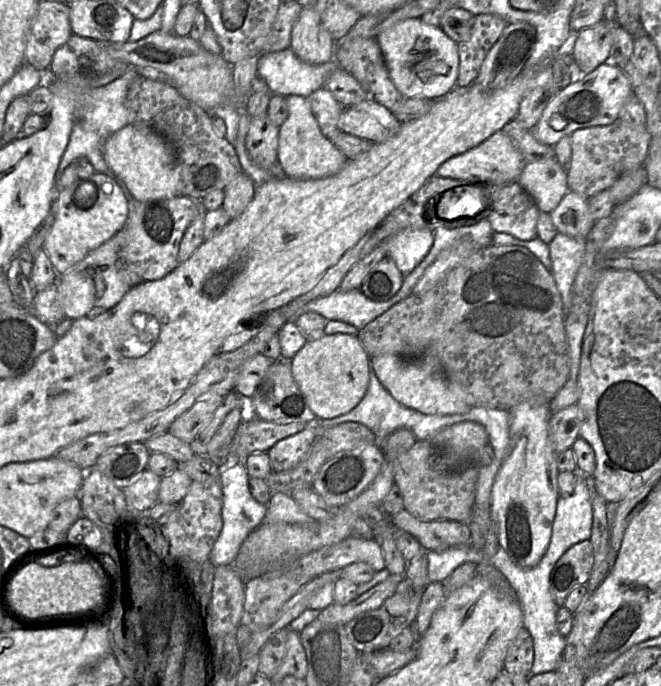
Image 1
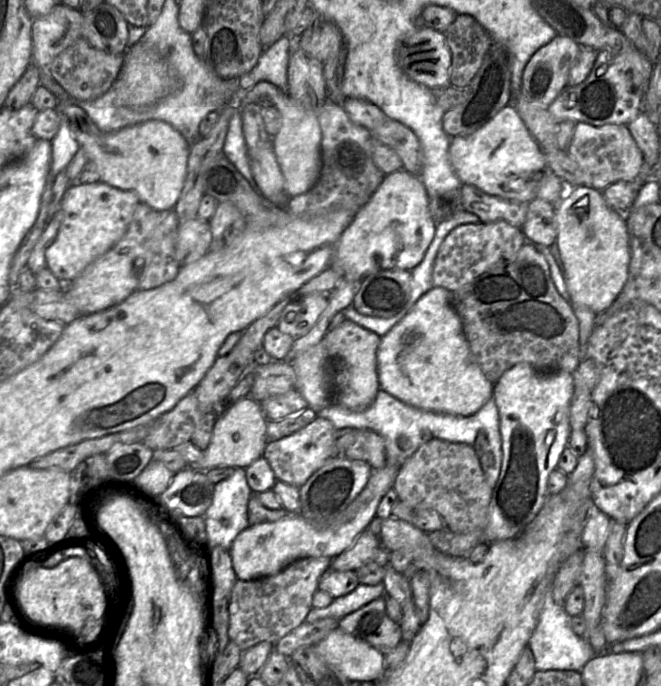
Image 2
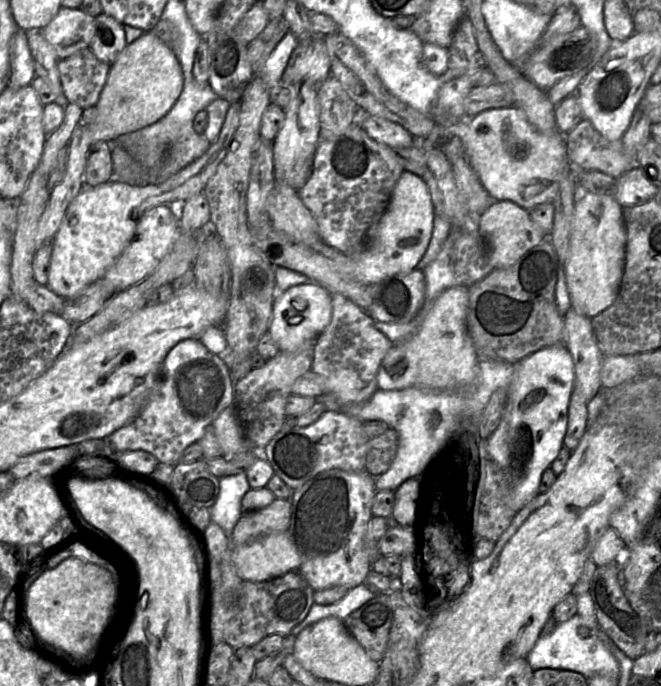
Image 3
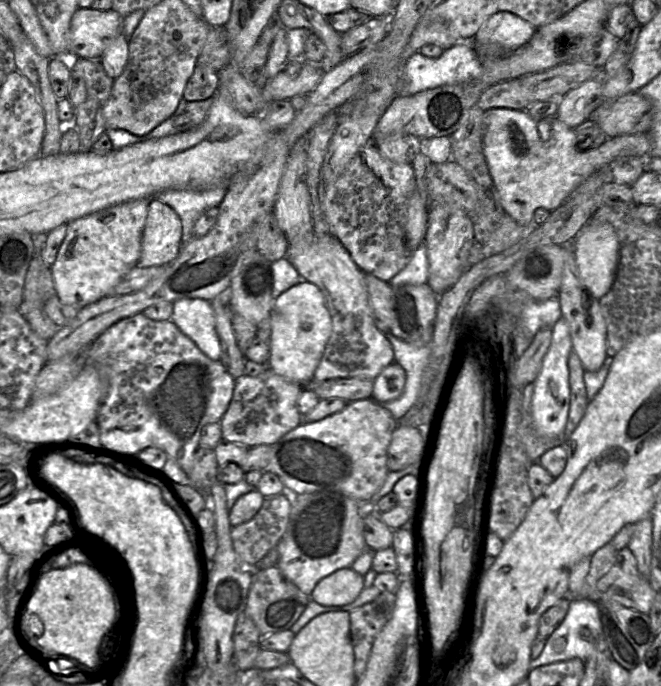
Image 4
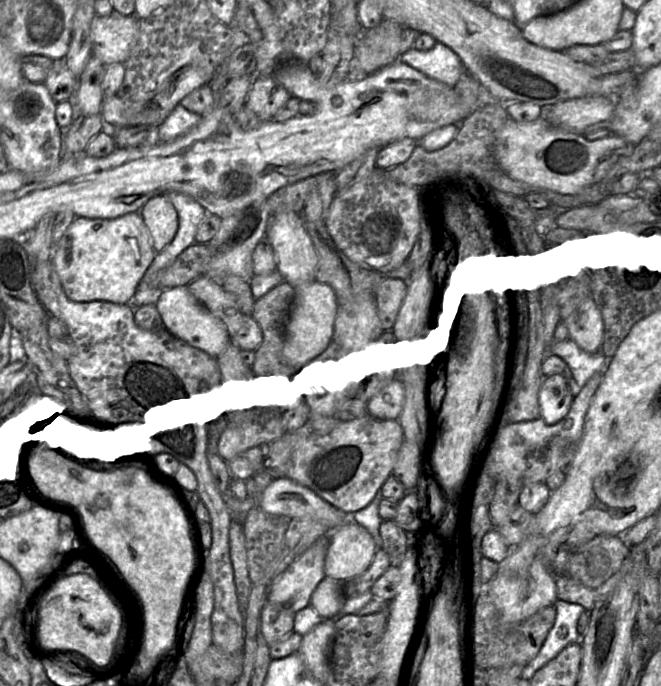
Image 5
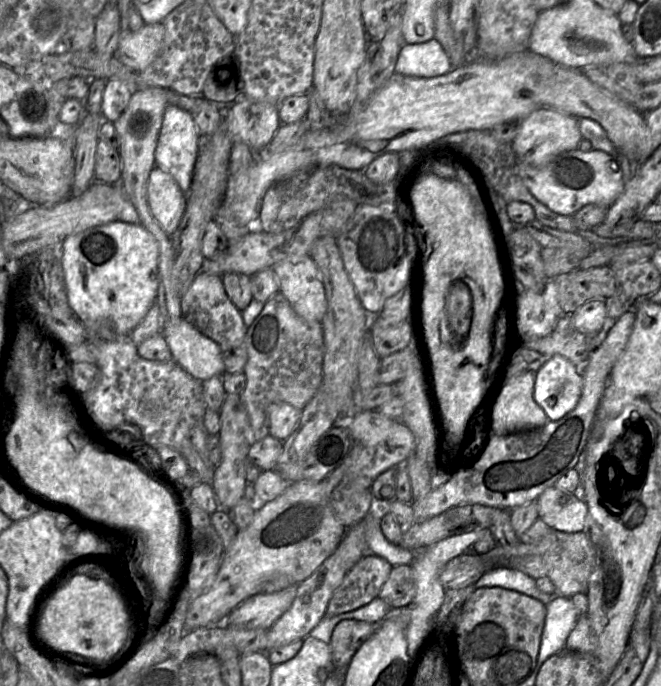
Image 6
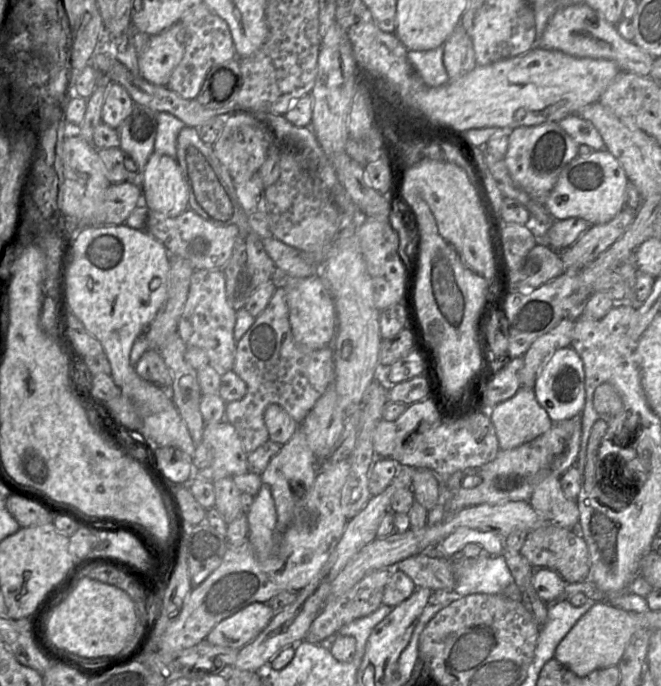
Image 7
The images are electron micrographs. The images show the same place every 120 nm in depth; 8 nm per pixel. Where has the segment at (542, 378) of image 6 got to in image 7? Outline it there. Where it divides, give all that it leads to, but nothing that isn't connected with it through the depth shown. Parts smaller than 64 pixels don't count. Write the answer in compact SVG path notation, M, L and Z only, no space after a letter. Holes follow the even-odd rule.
M571 347L556 350L545 362L536 379L534 394L553 423L570 419L582 413L585 403L585 373L583 361Z

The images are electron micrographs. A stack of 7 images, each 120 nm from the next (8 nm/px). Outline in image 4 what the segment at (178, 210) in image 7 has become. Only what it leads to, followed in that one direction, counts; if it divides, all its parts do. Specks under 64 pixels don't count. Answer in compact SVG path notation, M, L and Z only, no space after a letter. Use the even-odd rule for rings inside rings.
M149 199L137 267L164 266L182 247L182 225L177 213L158 199Z

